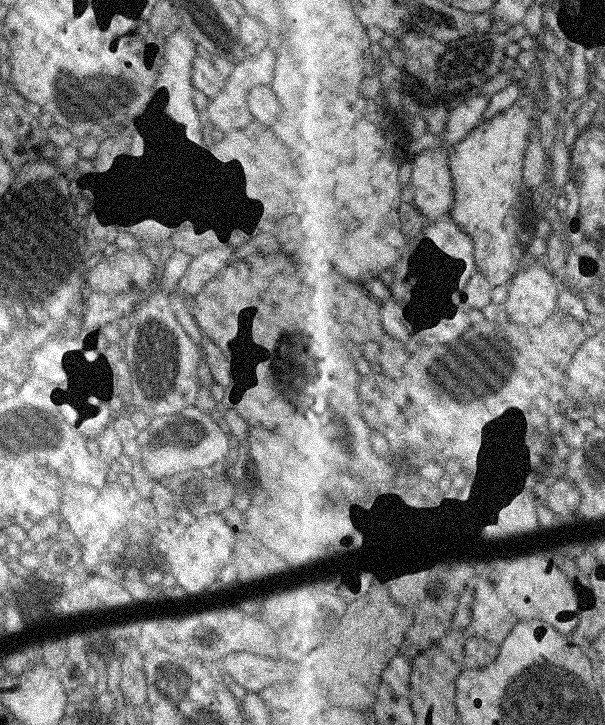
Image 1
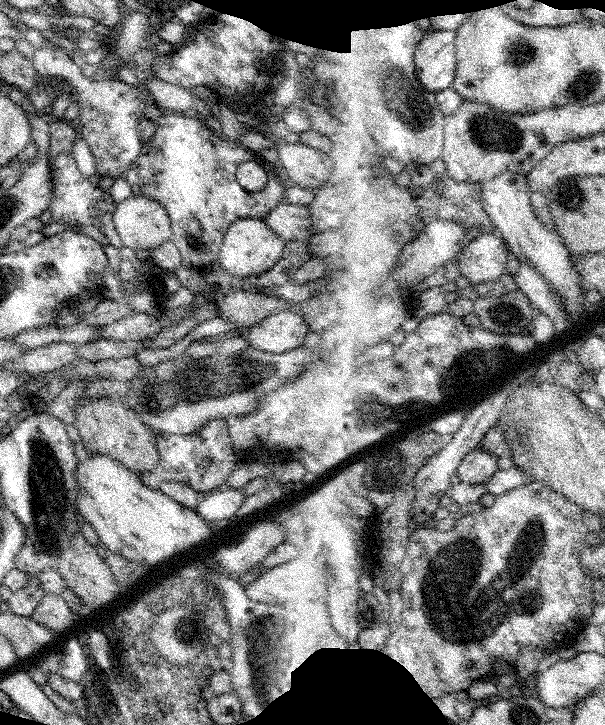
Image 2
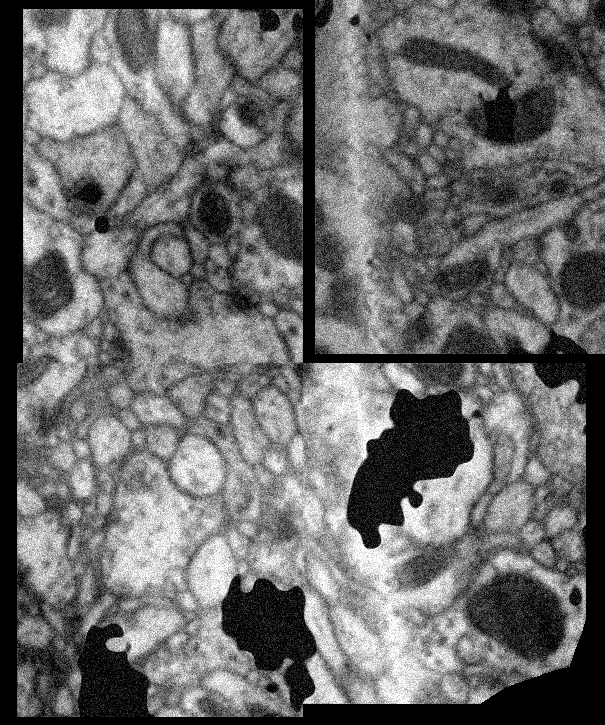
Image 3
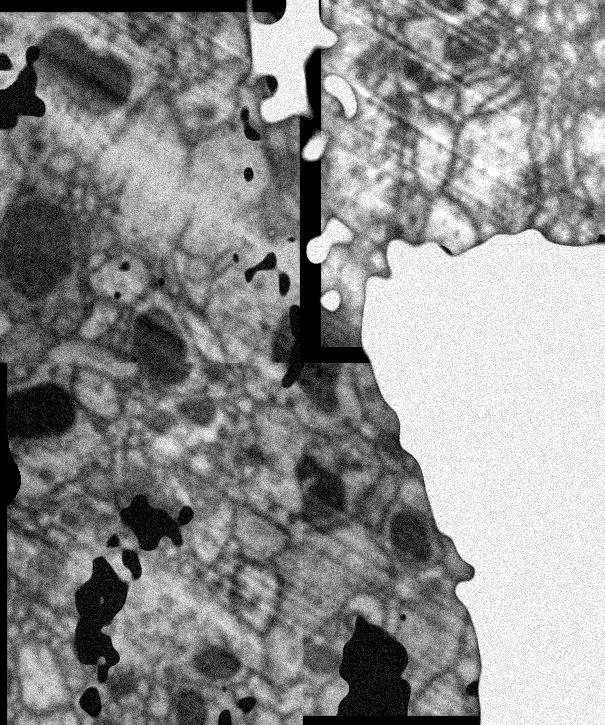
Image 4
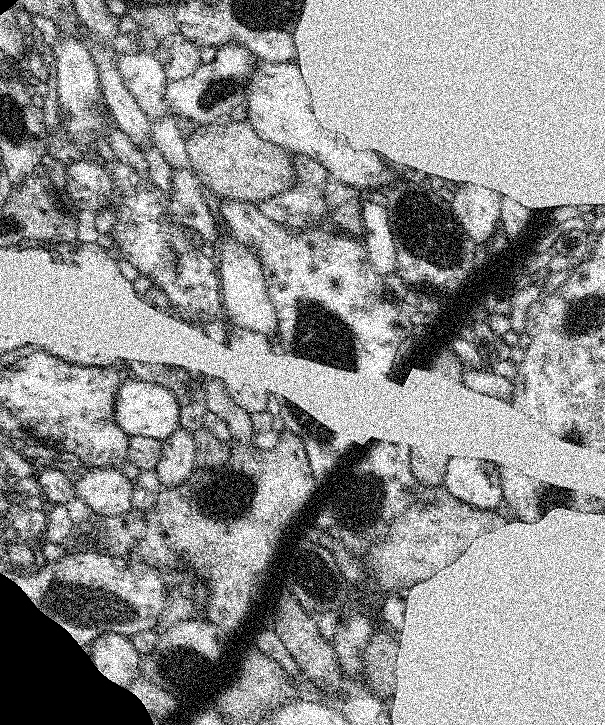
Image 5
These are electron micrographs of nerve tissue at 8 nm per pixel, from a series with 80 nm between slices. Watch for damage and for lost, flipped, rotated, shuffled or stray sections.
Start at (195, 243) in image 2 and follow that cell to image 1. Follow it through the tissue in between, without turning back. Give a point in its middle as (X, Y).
(486, 169)

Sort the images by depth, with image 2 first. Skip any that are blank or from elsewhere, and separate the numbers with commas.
2, 3, 5, 4, 1

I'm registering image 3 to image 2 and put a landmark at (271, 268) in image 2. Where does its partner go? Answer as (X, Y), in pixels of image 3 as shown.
(214, 439)

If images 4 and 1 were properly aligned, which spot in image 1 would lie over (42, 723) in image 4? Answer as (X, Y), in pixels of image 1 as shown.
(22, 699)

